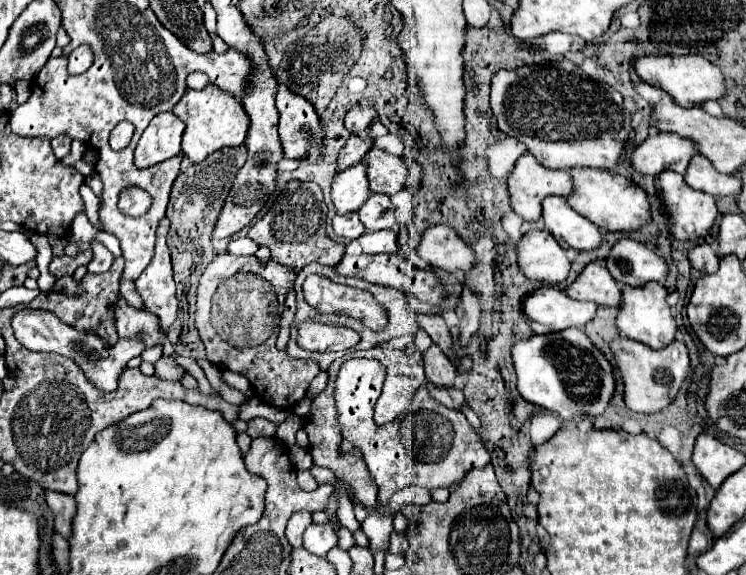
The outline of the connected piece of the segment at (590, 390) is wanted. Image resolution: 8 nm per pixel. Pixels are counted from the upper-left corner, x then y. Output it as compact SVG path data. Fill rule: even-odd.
M579 328L519 340L511 348L511 358L519 394L527 402L557 412L565 420L577 414L599 416L613 396L613 368Z

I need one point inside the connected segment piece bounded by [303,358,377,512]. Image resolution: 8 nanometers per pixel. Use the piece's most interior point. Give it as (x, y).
(320, 424)

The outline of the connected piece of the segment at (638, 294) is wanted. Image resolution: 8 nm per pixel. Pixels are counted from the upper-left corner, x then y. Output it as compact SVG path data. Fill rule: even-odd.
M649 282L643 286L623 284L621 294L623 294L623 300L617 314L617 328L621 336L649 344L651 348L663 348L675 340L677 324L675 324L675 318L671 316L671 308L665 302L665 296L667 296L665 286L661 286L659 282Z

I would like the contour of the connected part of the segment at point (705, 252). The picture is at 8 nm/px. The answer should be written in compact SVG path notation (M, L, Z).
M699 244L695 246L693 250L689 250L687 254L691 266L703 274L713 274L717 272L717 264L719 264L719 258L715 254L715 250L709 246L709 244Z

